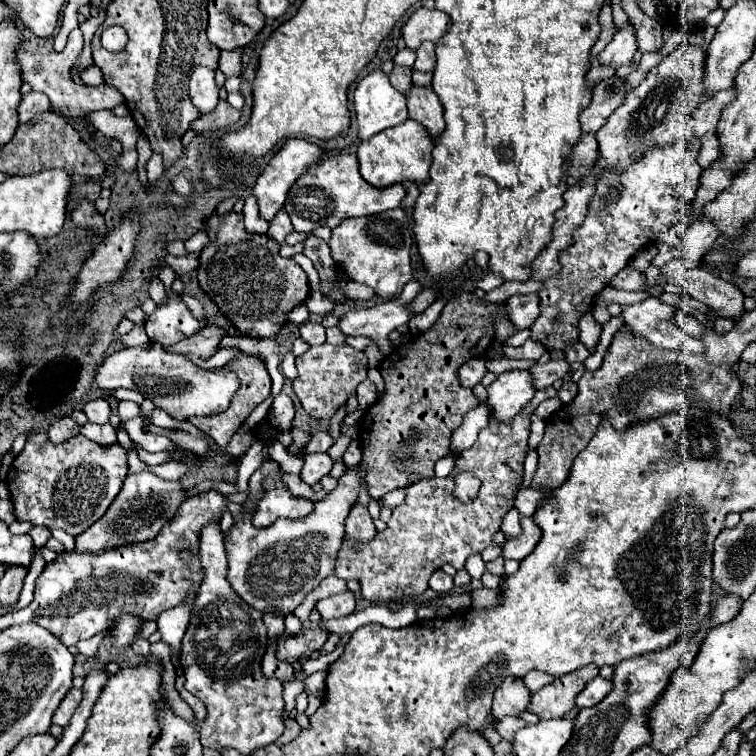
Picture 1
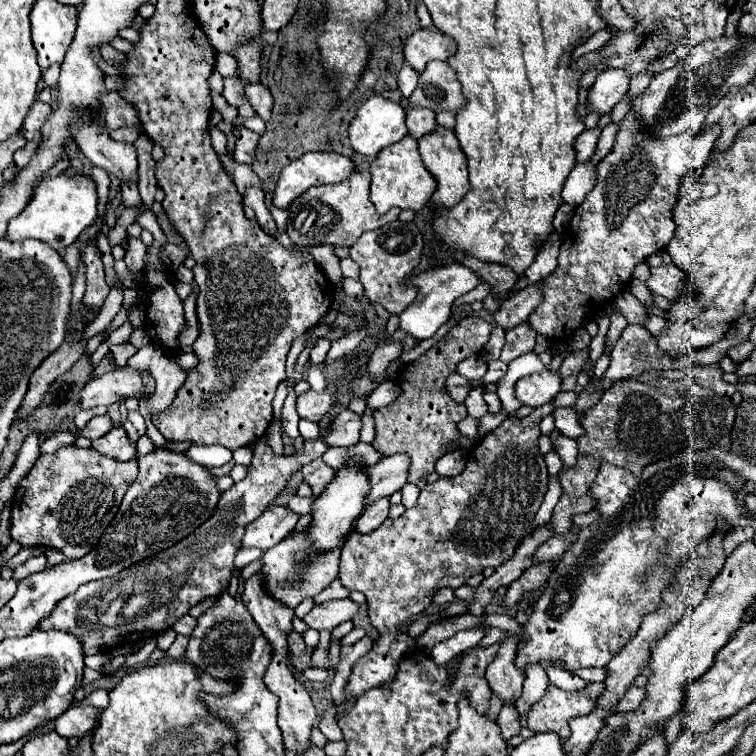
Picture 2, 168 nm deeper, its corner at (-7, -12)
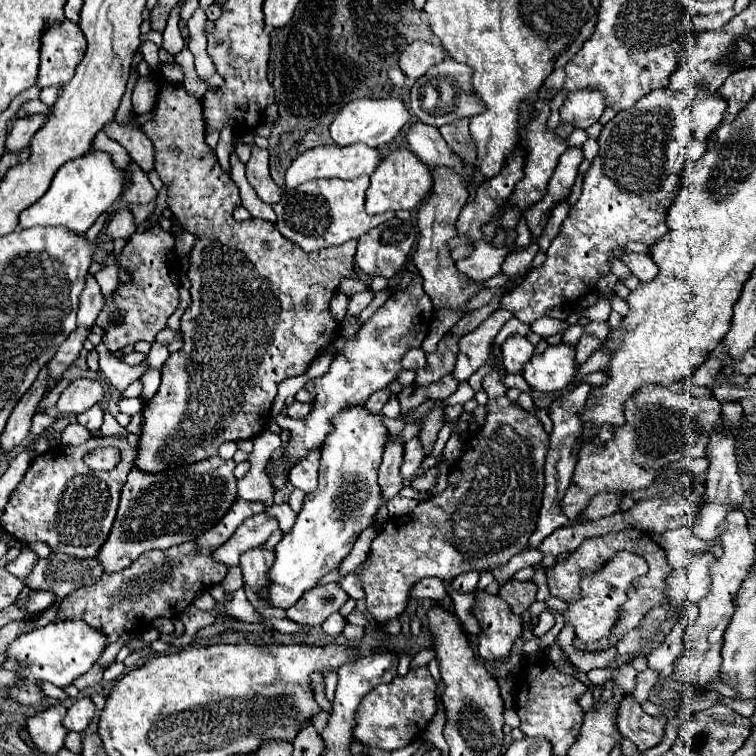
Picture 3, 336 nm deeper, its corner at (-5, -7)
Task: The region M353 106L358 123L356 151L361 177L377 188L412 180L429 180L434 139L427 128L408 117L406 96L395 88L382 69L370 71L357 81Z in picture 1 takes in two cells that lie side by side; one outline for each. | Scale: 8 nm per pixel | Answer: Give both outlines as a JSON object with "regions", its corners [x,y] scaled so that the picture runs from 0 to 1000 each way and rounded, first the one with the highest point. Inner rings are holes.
{"regions":[[[[505,91],[489,94],[480,104],[472,107],[471,115],[467,123],[467,140],[474,163],[474,187],[485,185],[540,156],[537,127],[517,111]]],[[[537,156],[530,164],[512,169],[485,185],[474,187],[471,200],[478,234],[499,249],[545,238],[562,242],[567,238],[574,184],[565,169],[550,159]]]]}

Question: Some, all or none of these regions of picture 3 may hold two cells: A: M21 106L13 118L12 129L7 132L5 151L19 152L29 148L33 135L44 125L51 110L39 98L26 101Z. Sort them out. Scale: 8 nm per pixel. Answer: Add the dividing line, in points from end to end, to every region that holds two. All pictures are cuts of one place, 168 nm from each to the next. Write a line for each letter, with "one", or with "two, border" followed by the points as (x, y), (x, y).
A: two, border (48, 112), (32, 115), (16, 117)

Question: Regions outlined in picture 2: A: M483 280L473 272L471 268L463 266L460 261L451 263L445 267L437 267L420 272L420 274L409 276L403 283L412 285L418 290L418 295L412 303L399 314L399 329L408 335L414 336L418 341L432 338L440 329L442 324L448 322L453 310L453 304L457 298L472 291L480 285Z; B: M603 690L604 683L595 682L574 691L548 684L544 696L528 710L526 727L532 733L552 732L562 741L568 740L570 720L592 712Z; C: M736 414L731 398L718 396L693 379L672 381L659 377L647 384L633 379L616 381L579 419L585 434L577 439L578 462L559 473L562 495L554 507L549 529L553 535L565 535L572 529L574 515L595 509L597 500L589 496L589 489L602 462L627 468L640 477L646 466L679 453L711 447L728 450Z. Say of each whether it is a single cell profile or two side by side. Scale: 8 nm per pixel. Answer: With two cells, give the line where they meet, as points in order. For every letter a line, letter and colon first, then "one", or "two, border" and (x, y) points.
A: one
B: one
C: one

